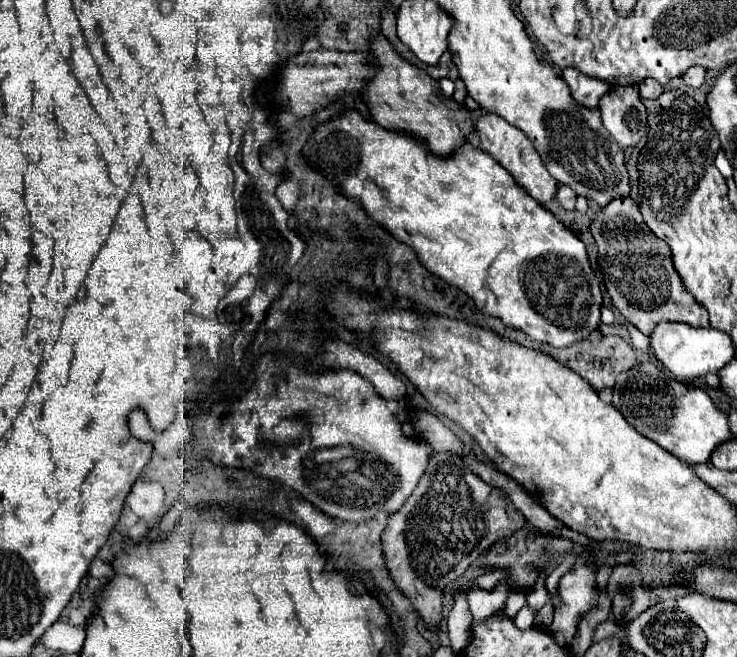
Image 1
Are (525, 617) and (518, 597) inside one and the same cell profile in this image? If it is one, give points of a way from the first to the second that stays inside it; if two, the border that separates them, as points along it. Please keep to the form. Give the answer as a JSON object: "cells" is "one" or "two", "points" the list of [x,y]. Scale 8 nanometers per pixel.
{"cells":"two","points":[[514,619],[516,617],[516,614],[518,614],[518,612],[525,605]]}

